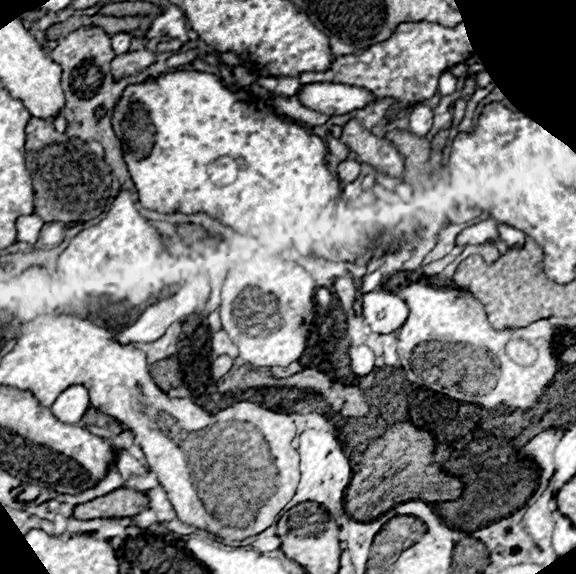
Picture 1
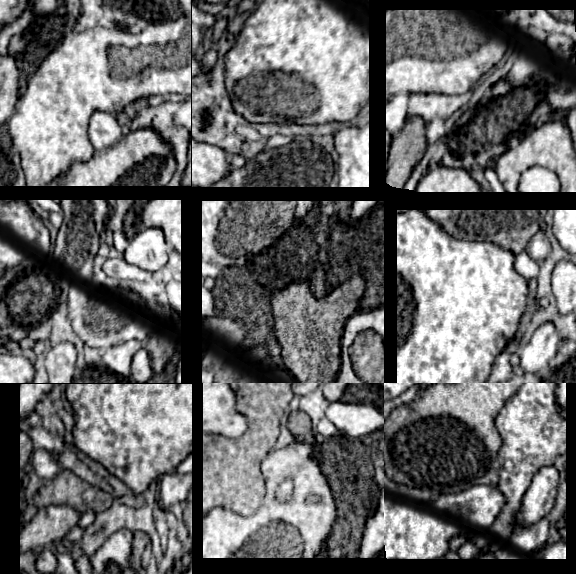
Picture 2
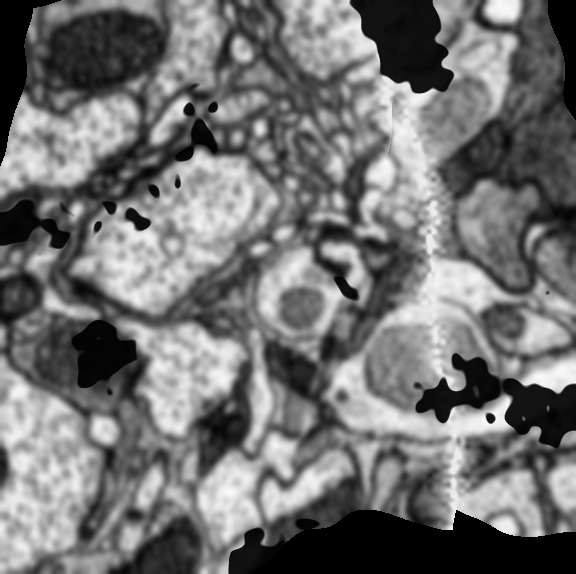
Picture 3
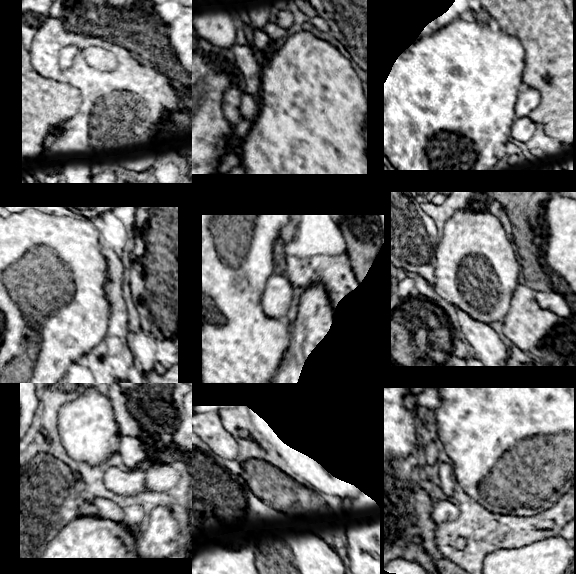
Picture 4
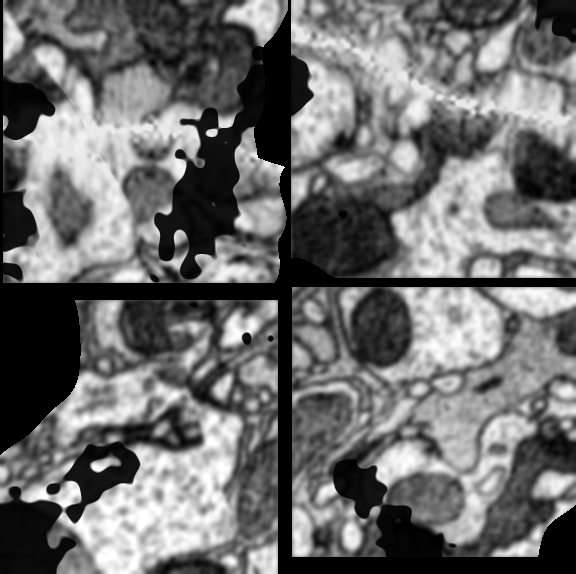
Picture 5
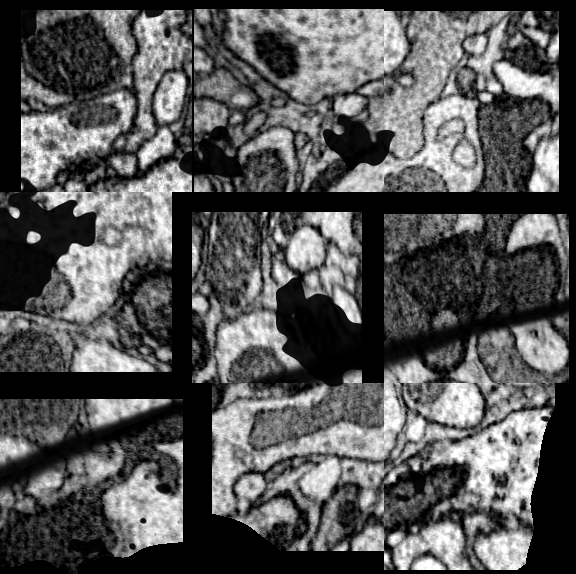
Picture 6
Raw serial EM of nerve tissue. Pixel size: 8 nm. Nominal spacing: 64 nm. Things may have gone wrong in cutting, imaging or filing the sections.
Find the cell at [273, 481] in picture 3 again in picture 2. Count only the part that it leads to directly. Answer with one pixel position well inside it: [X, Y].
[104, 131]

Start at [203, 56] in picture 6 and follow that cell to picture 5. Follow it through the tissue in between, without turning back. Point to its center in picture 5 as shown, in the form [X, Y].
[311, 308]

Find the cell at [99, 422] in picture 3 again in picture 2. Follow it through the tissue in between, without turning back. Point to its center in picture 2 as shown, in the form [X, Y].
[524, 265]

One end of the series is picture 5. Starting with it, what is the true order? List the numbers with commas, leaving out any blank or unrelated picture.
5, 4, 6, 2, 1, 3

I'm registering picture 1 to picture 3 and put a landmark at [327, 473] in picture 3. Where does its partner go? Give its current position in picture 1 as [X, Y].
[97, 448]

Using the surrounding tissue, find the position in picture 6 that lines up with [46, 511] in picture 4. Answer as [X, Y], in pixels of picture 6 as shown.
[32, 410]

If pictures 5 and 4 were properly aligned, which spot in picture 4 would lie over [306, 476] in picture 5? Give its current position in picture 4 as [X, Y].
[424, 205]

